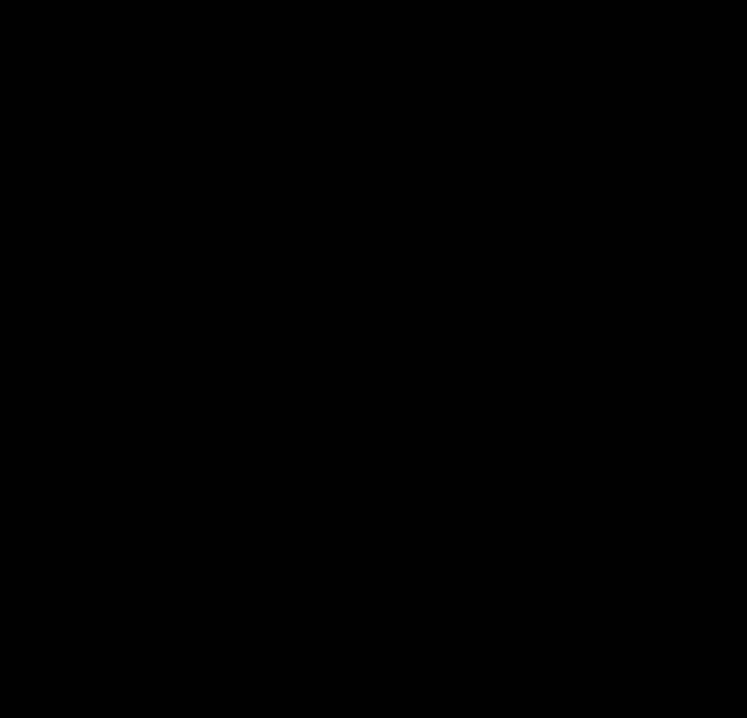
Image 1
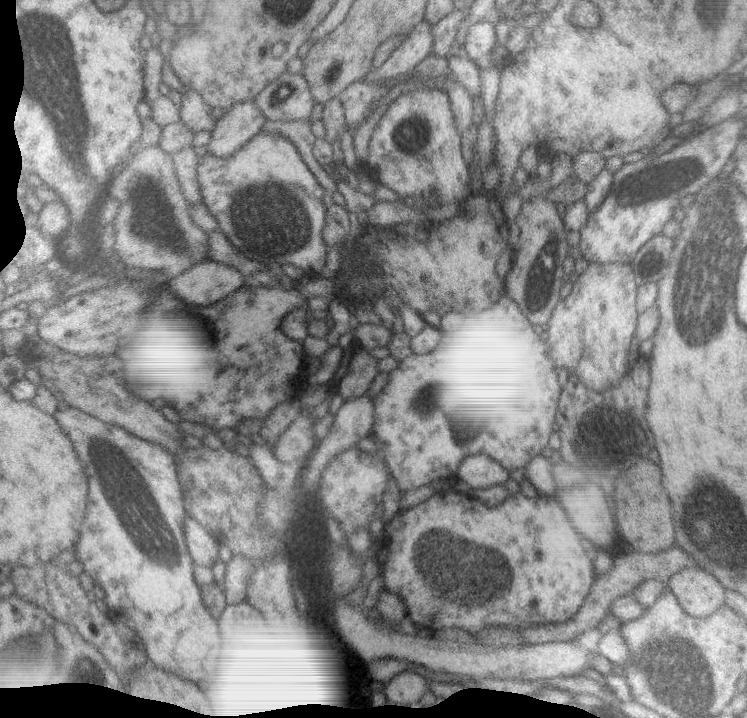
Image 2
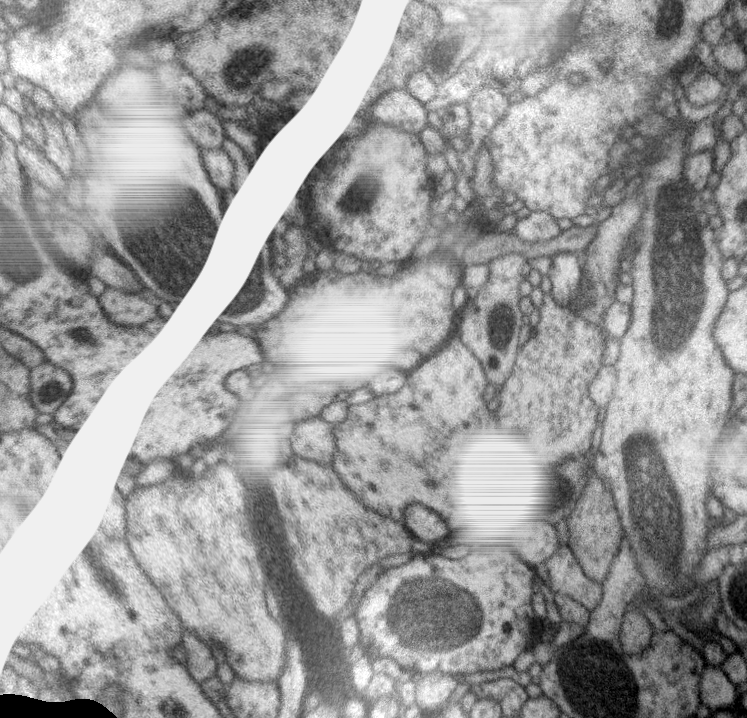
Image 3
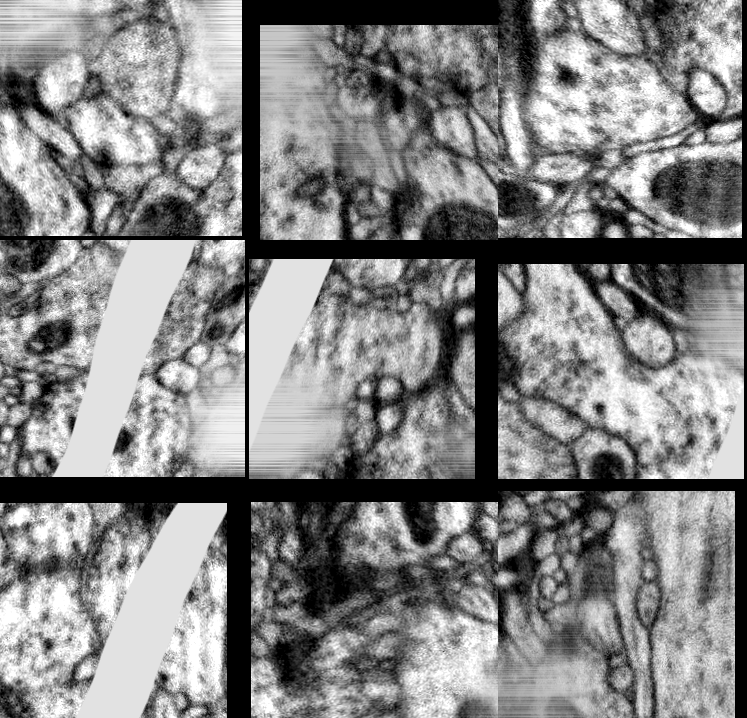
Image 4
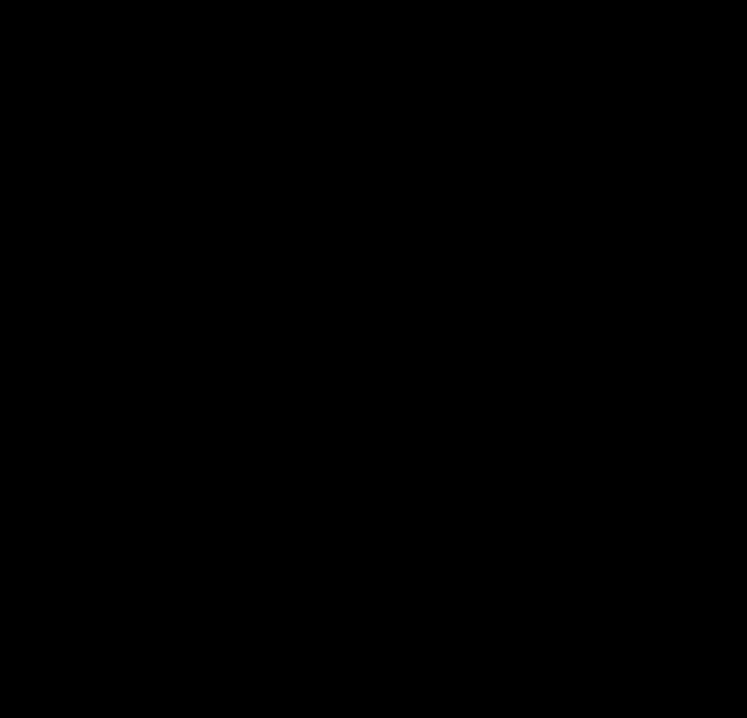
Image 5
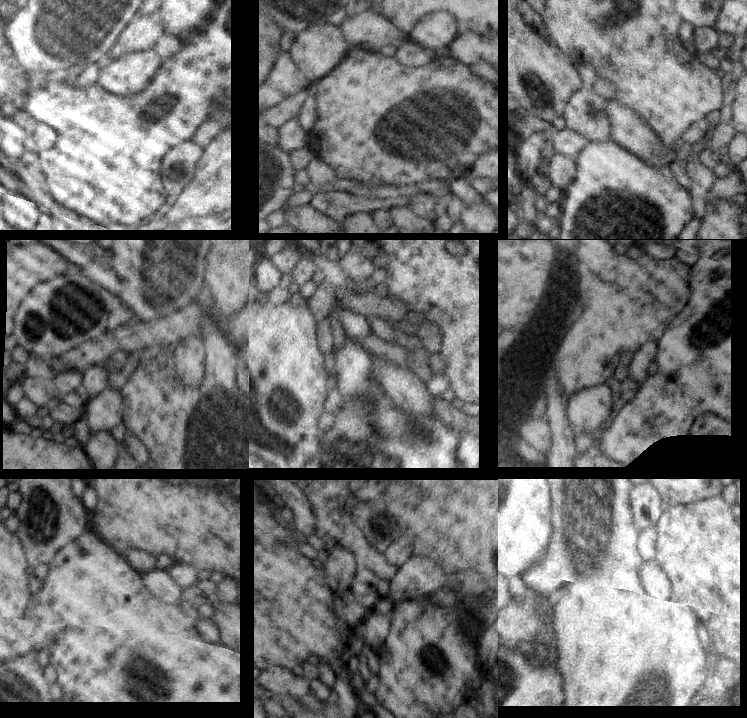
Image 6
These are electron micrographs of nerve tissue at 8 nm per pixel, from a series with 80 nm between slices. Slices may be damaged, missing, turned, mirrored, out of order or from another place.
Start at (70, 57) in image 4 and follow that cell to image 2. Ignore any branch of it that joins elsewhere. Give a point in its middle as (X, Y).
(588, 510)

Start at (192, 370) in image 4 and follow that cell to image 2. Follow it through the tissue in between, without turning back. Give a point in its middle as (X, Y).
(416, 46)

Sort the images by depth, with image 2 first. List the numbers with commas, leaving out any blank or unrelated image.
2, 6, 3, 4

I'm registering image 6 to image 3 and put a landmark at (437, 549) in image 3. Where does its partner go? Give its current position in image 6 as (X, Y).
(428, 54)

